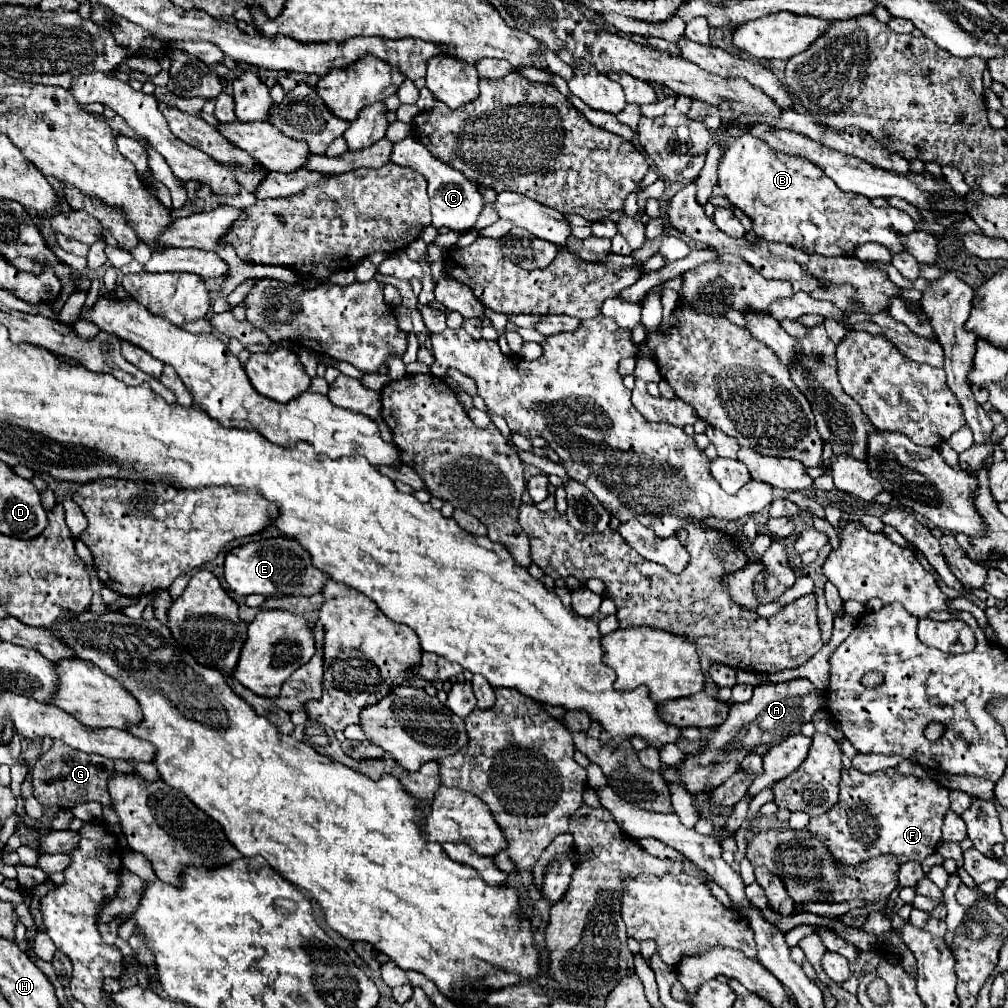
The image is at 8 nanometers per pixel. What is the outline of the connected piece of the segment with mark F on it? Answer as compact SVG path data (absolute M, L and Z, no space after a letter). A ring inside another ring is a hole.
M844 768L840 780L838 804L834 804L834 808L830 808L826 814L812 818L808 826L814 836L818 836L828 844L828 850L838 864L856 866L880 854L894 854L900 860L900 864L910 860L924 862L926 856L936 852L942 818L948 812L948 808L950 808L948 788L934 778L916 778L912 774L904 776L898 770L892 770L890 774L864 774L856 768L848 768L848 770Z

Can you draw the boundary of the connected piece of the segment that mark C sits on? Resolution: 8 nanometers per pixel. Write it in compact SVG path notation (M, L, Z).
M410 136L400 140L400 142L394 142L390 162L398 164L398 166L412 168L412 170L426 176L426 180L428 180L428 196L430 196L430 202L432 202L430 204L432 206L432 222L434 222L436 228L446 226L448 230L454 230L454 232L460 232L460 234L474 228L476 218L484 208L484 198L480 196L478 188L470 180L466 180L466 176L462 176L458 170L446 166L444 162L436 160L428 152L428 148L424 144L420 144L418 140L414 140Z

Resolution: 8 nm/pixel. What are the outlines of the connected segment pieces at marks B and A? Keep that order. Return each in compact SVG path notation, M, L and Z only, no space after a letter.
M744 134L738 140L728 142L728 152L718 166L718 186L724 196L740 208L752 220L752 234L770 242L784 242L802 248L804 252L814 252L822 256L842 256L854 254L854 250L866 242L884 244L892 254L904 252L902 236L916 230L916 222L902 210L886 206L876 208L866 196L858 196L852 192L842 192L824 172L810 160L802 160L800 156L786 156L784 152L774 152L764 140L758 140L752 134Z
M798 678L782 684L756 686L752 700L742 704L732 704L726 724L722 724L722 728L716 728L712 732L710 742L704 746L704 752L696 756L688 756L684 764L678 766L684 786L690 790L690 794L718 788L726 778L730 778L738 770L746 754L756 750L756 754L764 756L774 744L786 740L786 736L798 734L800 728L812 720L820 704L822 704L822 694L806 678Z

